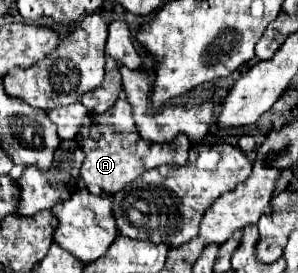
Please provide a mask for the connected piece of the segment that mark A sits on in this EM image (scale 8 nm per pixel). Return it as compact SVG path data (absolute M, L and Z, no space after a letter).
M119 98L111 110L105 110L101 114L89 114L85 122L81 124L81 130L77 132L77 144L85 152L85 160L81 166L81 180L85 188L91 194L115 194L123 188L123 184L133 182L145 172L145 160L161 150L161 146L143 140L139 136L139 130L135 126L131 106L125 98Z

